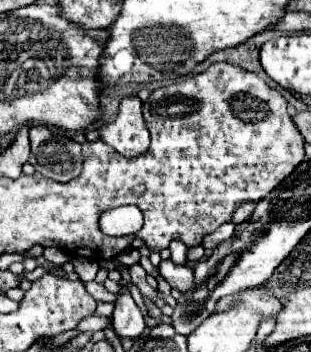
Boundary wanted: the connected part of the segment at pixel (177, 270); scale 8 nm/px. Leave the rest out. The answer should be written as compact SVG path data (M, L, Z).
M161 260L159 272L171 284L171 288L179 292L189 292L189 288L193 286L193 270L187 264L175 264L173 260Z

